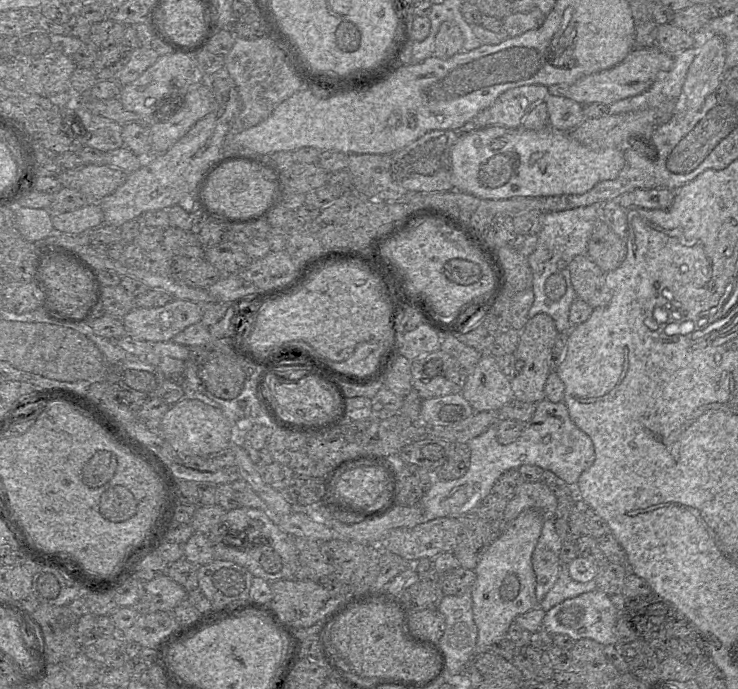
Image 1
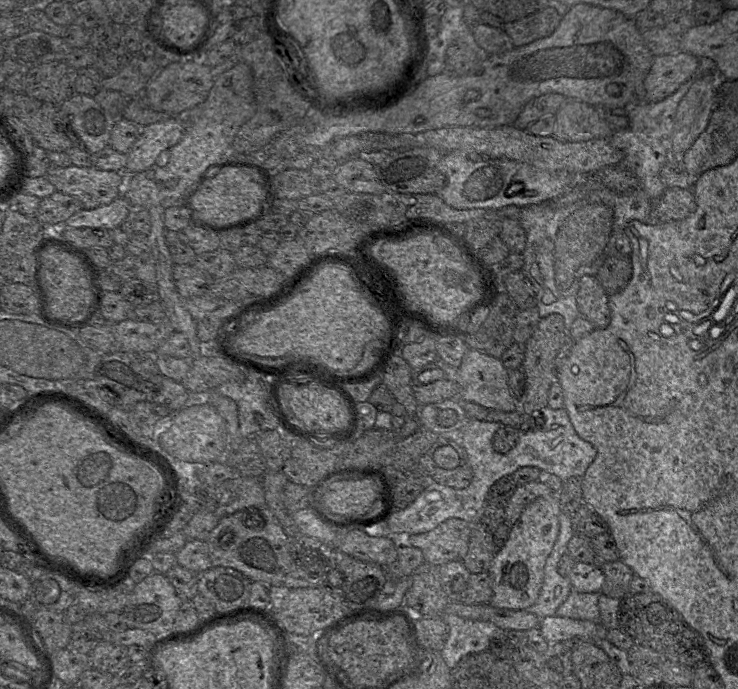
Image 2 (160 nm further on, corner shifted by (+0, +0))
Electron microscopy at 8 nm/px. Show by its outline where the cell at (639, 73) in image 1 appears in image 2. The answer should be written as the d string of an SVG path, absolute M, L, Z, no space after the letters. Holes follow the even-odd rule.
M686 52L654 56L644 80L643 102L658 102L670 96L694 76L698 67L699 58Z

